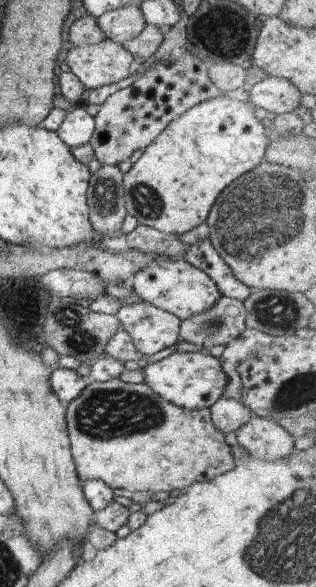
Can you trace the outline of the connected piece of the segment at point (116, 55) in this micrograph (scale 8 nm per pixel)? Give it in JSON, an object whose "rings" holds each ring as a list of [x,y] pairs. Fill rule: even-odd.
{"rings":[[[104,38],[98,44],[72,47],[66,62],[85,88],[94,90],[128,78],[133,58],[121,43]]]}

